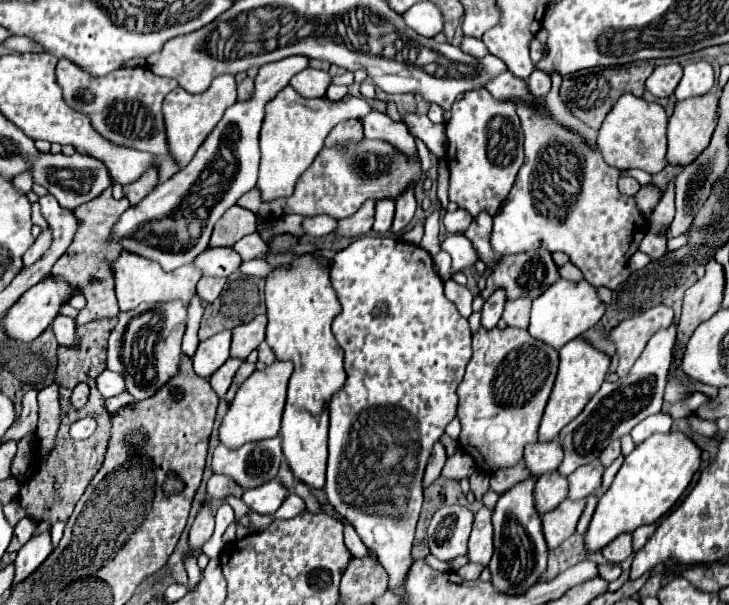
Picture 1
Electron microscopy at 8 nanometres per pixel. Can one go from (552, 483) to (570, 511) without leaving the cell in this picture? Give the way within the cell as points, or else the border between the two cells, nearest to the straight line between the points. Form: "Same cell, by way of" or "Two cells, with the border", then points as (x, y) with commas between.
Two cells, with the border (542, 515), (557, 508), (568, 497)

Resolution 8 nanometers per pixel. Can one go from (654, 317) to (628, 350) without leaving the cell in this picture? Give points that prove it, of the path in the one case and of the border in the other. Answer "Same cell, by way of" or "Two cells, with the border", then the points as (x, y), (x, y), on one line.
Same cell, by way of (634, 329)

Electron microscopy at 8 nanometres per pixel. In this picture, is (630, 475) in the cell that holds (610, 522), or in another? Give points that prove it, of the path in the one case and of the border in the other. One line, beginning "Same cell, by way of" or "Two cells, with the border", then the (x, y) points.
Same cell, by way of (619, 499)

